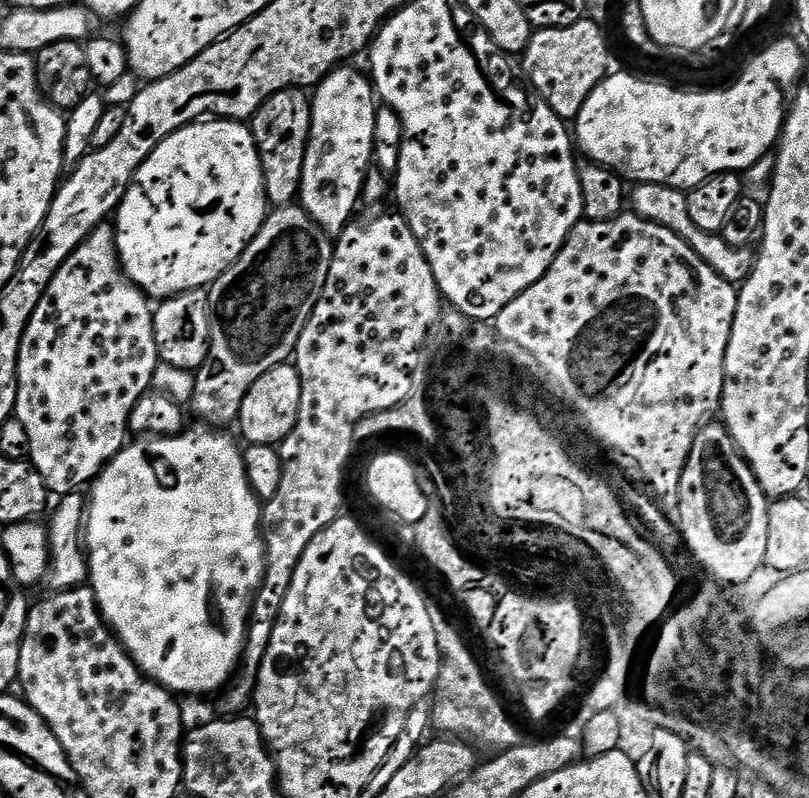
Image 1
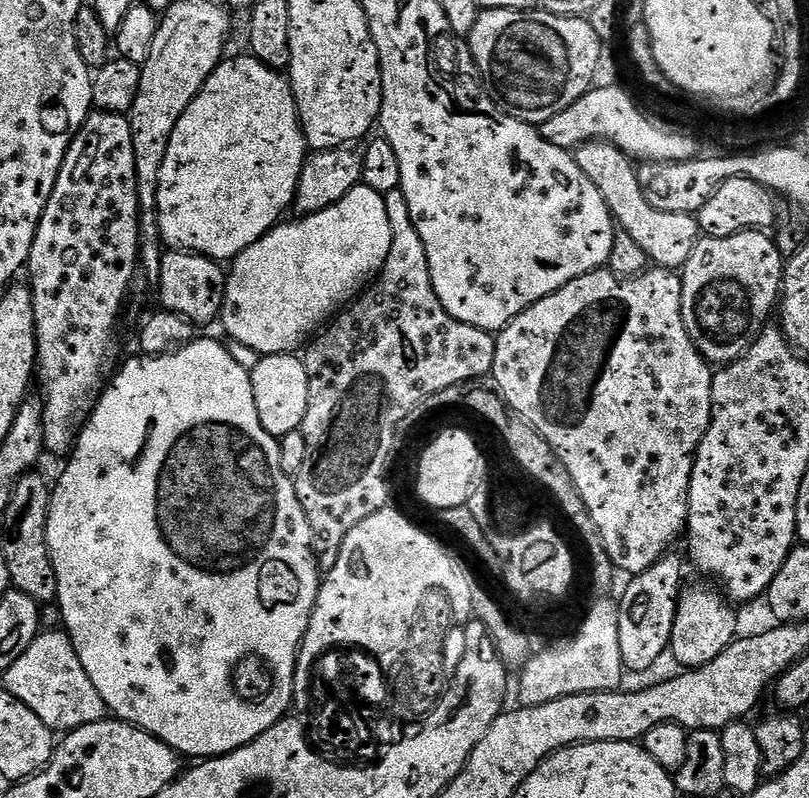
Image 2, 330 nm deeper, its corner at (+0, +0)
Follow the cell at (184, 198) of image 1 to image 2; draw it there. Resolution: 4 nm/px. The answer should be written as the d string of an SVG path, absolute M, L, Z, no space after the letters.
M250 54L221 60L219 66L210 74L204 89L186 106L186 114L178 118L174 134L170 134L170 146L166 146L166 162L162 162L162 178L158 178L158 198L156 215L160 218L160 238L169 249L177 252L195 252L198 256L208 256L217 262L231 262L254 242L258 242L271 228L285 219L284 211L293 207L296 198L298 178L306 159L304 131L300 129L300 115L296 109L296 99L292 85L277 69L267 68Z

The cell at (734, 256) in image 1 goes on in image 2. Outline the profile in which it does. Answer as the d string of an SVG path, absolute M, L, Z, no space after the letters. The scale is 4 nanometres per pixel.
M591 140L589 144L581 144L574 155L582 174L598 186L598 194L606 202L613 221L619 231L630 234L642 250L646 250L649 261L657 268L669 270L683 269L684 263L694 254L694 246L702 239L700 223L693 214L666 214L654 210L650 202L642 194L642 188L636 178L633 161L618 146L608 144L605 140Z

